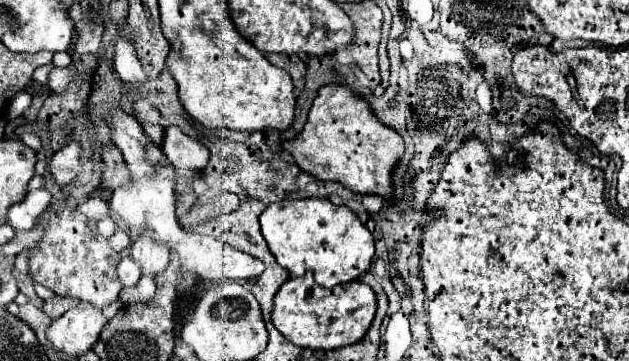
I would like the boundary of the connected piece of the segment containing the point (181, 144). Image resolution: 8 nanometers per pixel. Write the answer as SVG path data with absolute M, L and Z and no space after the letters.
M179 127L165 129L165 141L161 149L177 171L201 171L209 163L207 147L185 135Z

